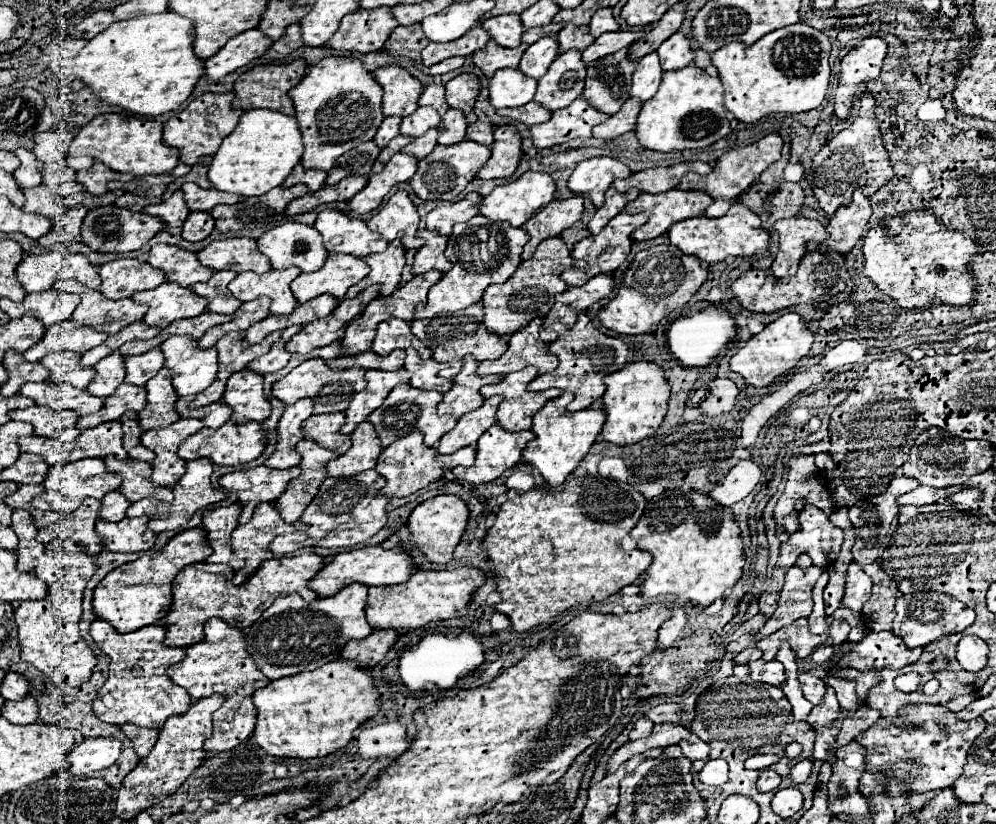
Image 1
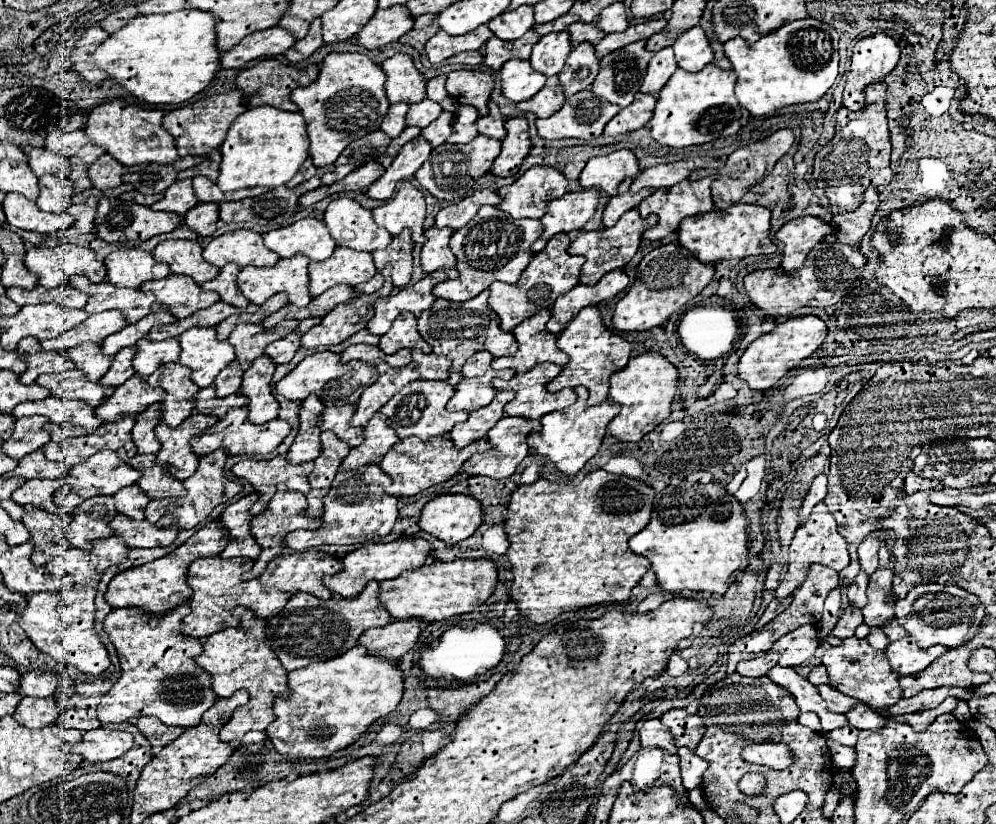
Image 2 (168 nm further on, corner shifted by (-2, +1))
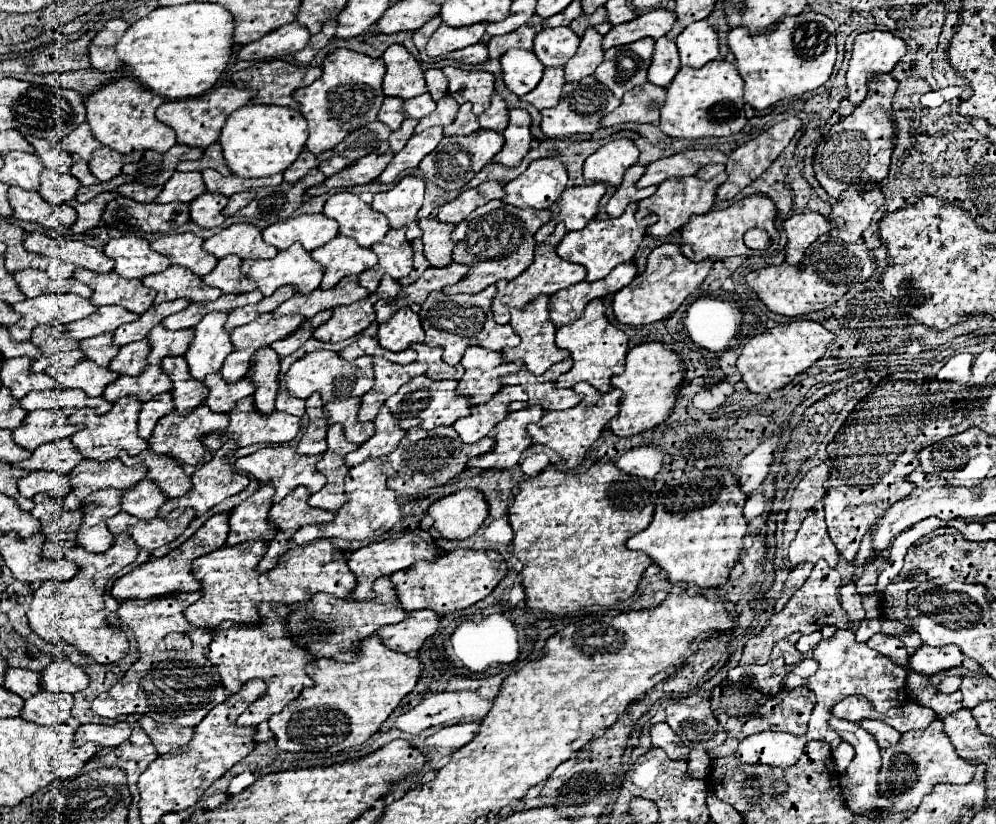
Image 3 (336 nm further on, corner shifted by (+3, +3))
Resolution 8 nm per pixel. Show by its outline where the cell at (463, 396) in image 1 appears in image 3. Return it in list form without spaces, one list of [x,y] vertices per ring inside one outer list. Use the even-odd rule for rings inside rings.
[[[470,346],[460,362],[464,366],[464,376],[458,382],[458,394],[466,396],[470,404],[488,402],[500,390],[500,376],[522,370],[522,360],[502,362],[502,354],[494,350],[484,350]]]

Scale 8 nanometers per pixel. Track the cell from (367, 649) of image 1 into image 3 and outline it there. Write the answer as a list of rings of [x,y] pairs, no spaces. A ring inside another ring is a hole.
[[[416,610],[398,624],[382,626],[376,636],[380,636],[382,644],[386,644],[390,650],[410,654],[416,652],[424,640],[436,632],[438,620],[438,614],[430,610]]]

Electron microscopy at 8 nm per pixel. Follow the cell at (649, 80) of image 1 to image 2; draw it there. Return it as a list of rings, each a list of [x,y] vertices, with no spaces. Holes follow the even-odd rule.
[[[663,48],[659,52],[655,52],[655,56],[649,62],[641,92],[649,92],[649,94],[657,94],[667,80],[673,76],[673,72],[677,70],[677,60],[673,54],[673,48]]]

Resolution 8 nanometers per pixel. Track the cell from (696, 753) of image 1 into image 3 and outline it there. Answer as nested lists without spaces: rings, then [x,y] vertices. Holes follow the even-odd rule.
[[[692,750],[686,762],[688,762],[688,776],[690,778],[706,778],[708,766],[710,766],[710,758],[706,752]]]

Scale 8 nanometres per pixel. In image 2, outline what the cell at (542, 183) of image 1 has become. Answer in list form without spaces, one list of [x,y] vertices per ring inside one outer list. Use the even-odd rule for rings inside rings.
[[[549,166],[529,168],[517,182],[499,190],[499,210],[513,218],[541,218],[547,204],[567,192],[567,178]]]

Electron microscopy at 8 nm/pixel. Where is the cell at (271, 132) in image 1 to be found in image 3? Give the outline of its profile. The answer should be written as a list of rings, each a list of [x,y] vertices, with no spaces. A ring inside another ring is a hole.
[[[246,104],[228,116],[220,134],[220,146],[230,174],[242,178],[268,178],[284,172],[300,156],[306,138],[306,120],[298,110]]]

